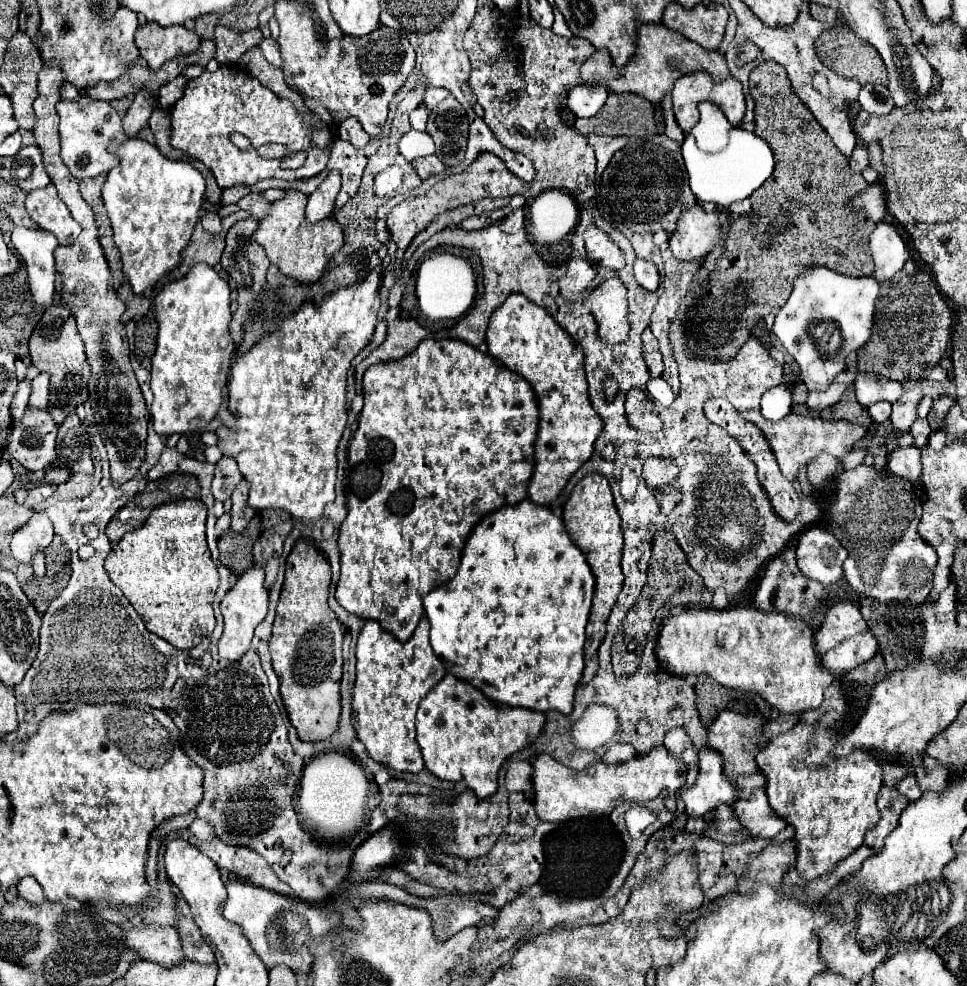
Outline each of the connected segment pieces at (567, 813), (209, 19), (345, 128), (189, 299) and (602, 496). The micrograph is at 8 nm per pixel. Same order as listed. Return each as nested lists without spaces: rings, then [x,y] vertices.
[[[656,746],[648,754],[636,756],[628,762],[620,762],[620,764],[596,762],[578,772],[562,766],[548,754],[540,754],[532,762],[532,768],[534,768],[532,782],[534,782],[536,816],[544,822],[564,822],[564,820],[592,814],[593,817],[606,816],[606,813],[609,815],[618,804],[626,800],[646,802],[656,798],[664,788],[670,792],[666,806],[674,812],[676,810],[674,792],[684,786],[686,770],[688,770],[682,760],[676,760],[676,756],[672,756],[662,746]]]
[[[204,14],[204,16],[200,16],[198,20],[196,20],[196,34],[200,36],[200,38],[208,38],[208,40],[212,40],[214,38],[214,26],[216,26],[216,22],[218,22],[218,18],[220,18],[220,14]]]
[[[346,118],[338,124],[338,136],[342,140],[348,140],[354,148],[364,148],[370,136],[364,132],[362,124],[356,118]]]
[[[194,264],[182,280],[164,286],[164,290],[156,296],[154,302],[156,302],[158,338],[150,370],[150,390],[154,394],[150,406],[152,426],[160,436],[194,432],[198,428],[204,428],[216,416],[218,406],[222,404],[222,388],[226,384],[230,358],[234,352],[234,342],[228,330],[232,320],[230,286],[208,264]]]
[[[592,472],[586,474],[572,490],[568,502],[564,504],[564,514],[562,514],[564,526],[568,534],[572,536],[572,542],[582,548],[592,574],[596,578],[596,590],[594,590],[594,600],[592,600],[592,610],[590,610],[590,620],[586,626],[586,648],[584,648],[584,674],[582,674],[582,684],[592,680],[592,676],[598,670],[598,648],[606,636],[606,620],[616,604],[616,596],[622,588],[624,576],[620,570],[620,556],[622,556],[622,530],[620,530],[620,516],[614,506],[614,498],[610,492],[610,484],[604,474]]]

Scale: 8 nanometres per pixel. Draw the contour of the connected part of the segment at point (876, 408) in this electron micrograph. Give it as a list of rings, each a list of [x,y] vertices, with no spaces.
[[[876,402],[876,404],[868,406],[868,412],[870,412],[872,420],[880,424],[880,422],[884,422],[884,420],[888,420],[888,418],[890,418],[892,404],[890,404],[890,402]]]

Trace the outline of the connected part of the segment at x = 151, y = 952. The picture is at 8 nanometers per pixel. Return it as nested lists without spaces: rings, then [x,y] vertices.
[[[148,926],[140,930],[128,930],[124,932],[124,944],[128,944],[130,950],[136,950],[142,960],[158,962],[166,968],[178,964],[184,956],[176,928]]]

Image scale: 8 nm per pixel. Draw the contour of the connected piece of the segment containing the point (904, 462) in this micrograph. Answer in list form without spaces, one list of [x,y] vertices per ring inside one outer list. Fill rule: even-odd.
[[[914,444],[908,448],[896,448],[888,460],[888,472],[894,476],[902,476],[916,484],[920,480],[920,472],[922,472],[920,452],[922,450],[916,448]]]

